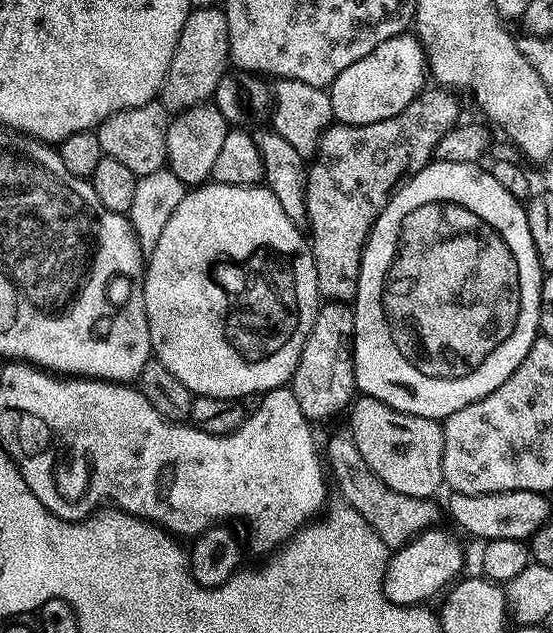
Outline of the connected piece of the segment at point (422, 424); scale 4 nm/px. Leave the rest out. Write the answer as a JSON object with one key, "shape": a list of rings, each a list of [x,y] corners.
{"shape":[[[358,397],[348,411],[348,429],[355,440],[355,448],[363,460],[367,460],[367,468],[387,484],[395,492],[403,492],[403,496],[412,498],[432,499],[437,489],[442,489],[445,477],[443,476],[443,432],[442,423],[436,418],[424,418],[407,412],[399,412],[387,404],[374,398]]]}

